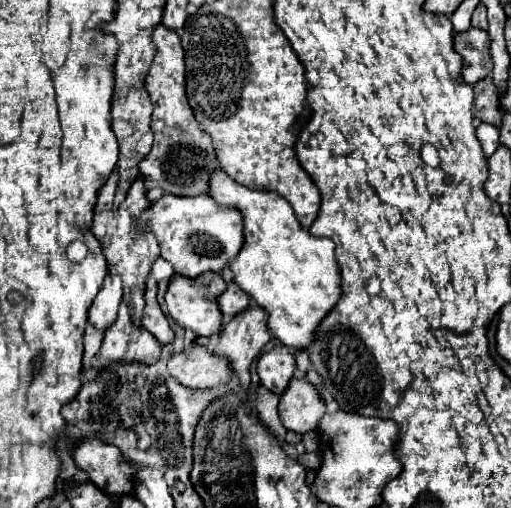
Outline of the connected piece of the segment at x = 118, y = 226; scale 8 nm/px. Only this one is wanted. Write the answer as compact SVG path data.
M142 175L130 185L128 195L124 203L118 207L118 211L112 211L112 205L106 205L96 217L92 225L92 233L100 239L104 257L108 261L108 271L112 275L120 275L124 283L124 301L130 305L130 315L136 325L140 325L142 311L144 311L144 287L146 277L152 269L154 259L160 255L160 247L156 243L156 237L152 233L138 233L138 217L142 215L142 209L150 207L150 201L146 197L146 187Z

